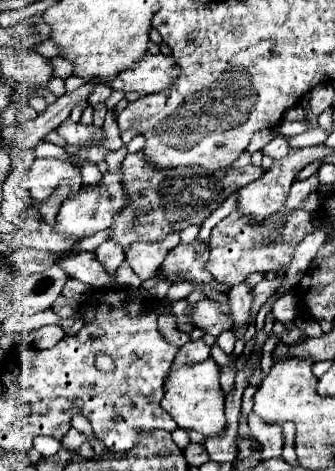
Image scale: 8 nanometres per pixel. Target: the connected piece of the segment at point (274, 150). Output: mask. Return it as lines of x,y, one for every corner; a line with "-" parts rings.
277,136
277,138
273,138
265,148
261,148
261,154
265,154
265,156
271,156
271,158
281,158
281,156
285,156
289,152
289,144
287,144
287,138
285,136

